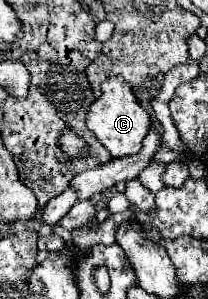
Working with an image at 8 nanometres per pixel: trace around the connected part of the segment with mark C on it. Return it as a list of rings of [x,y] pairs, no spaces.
[[[111,76],[111,80],[105,80],[101,84],[101,96],[89,106],[87,116],[87,128],[97,136],[97,140],[111,152],[111,156],[133,156],[141,150],[141,142],[149,132],[151,116],[147,110],[141,108],[133,88],[121,78]]]

